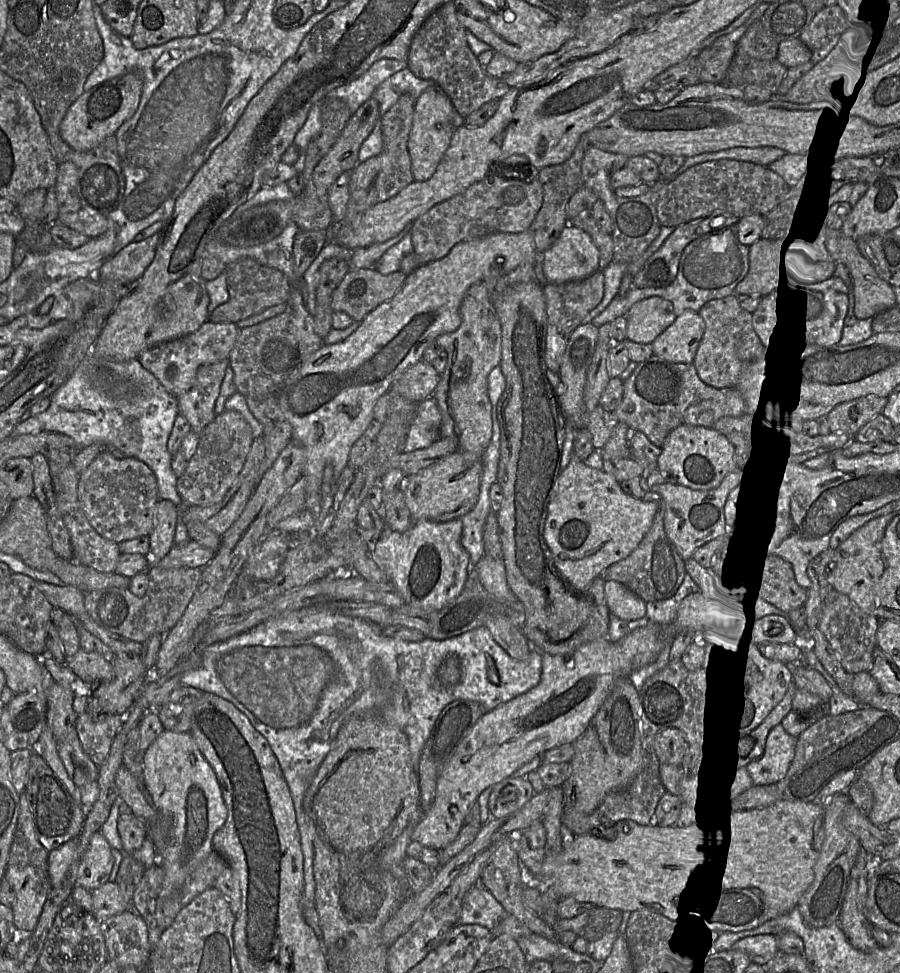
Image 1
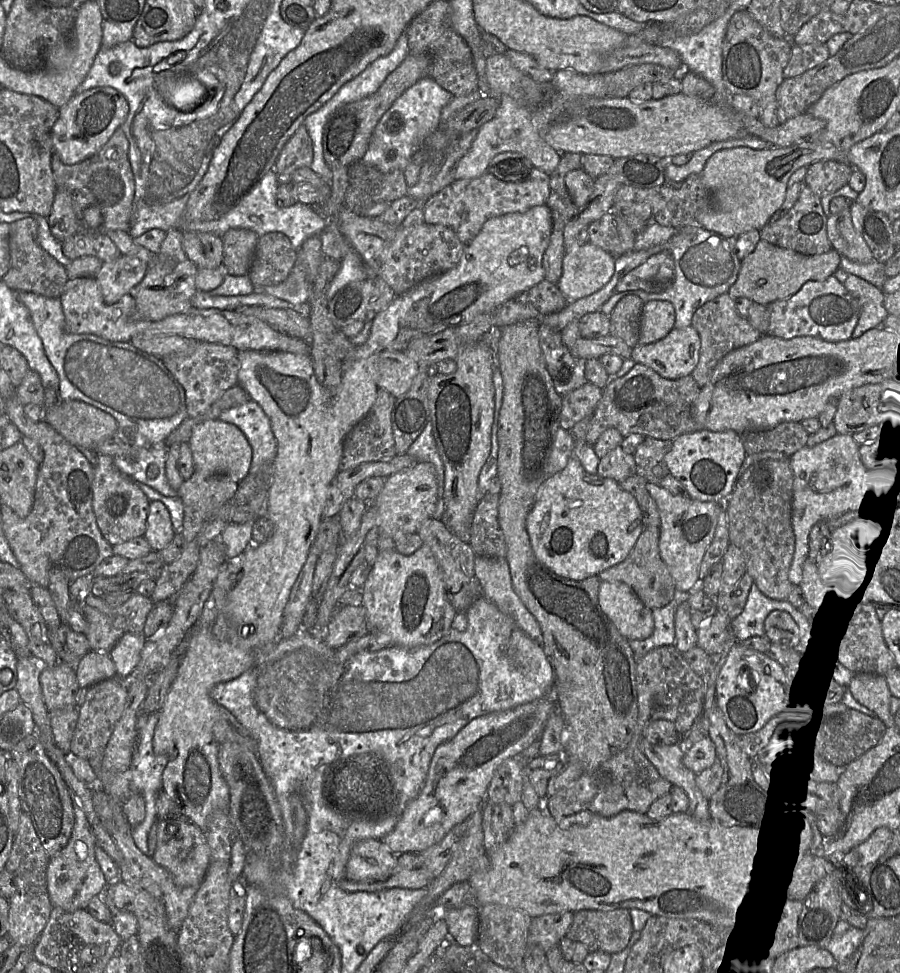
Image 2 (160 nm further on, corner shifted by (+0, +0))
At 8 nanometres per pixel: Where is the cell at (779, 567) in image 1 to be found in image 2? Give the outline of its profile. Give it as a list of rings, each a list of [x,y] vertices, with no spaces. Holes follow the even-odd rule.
[[[786,458],[783,460],[764,459],[753,462],[745,469],[741,467],[733,492],[727,501],[721,504],[727,512],[729,543],[742,551],[753,583],[765,596],[776,600],[786,600],[793,588],[788,576],[795,544],[792,527],[792,501],[793,472],[789,458]]]

